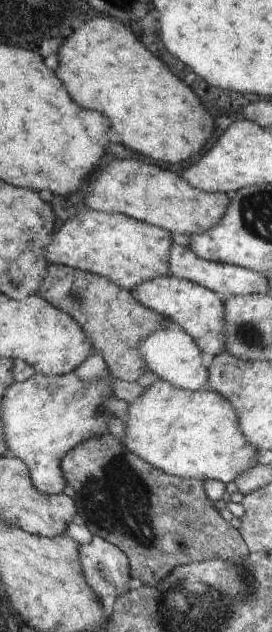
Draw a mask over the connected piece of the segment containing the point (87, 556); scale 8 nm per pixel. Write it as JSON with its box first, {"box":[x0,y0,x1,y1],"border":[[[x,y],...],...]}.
{"box":[78,535,131,599],"border":[[[95,535],[89,544],[78,545],[85,582],[98,599],[124,595],[131,580],[126,554]]]}

